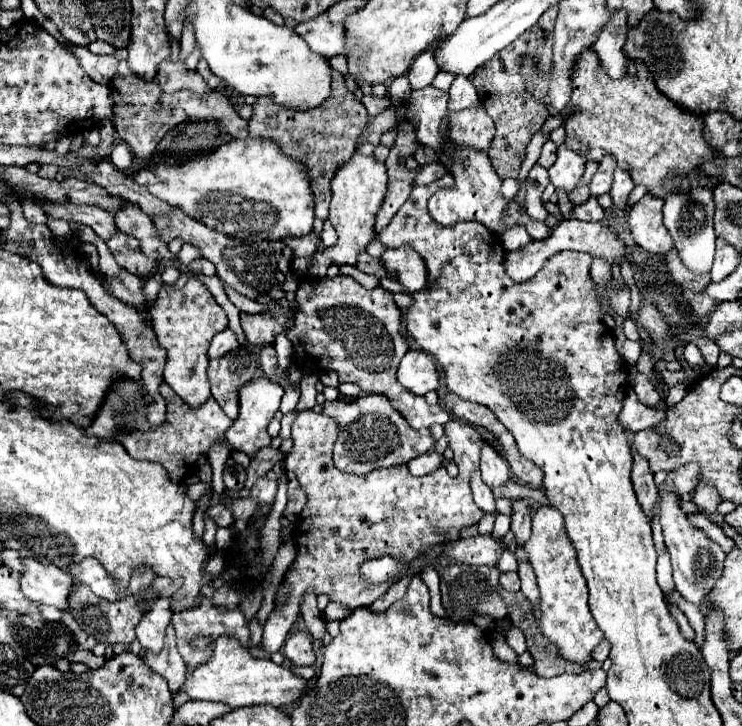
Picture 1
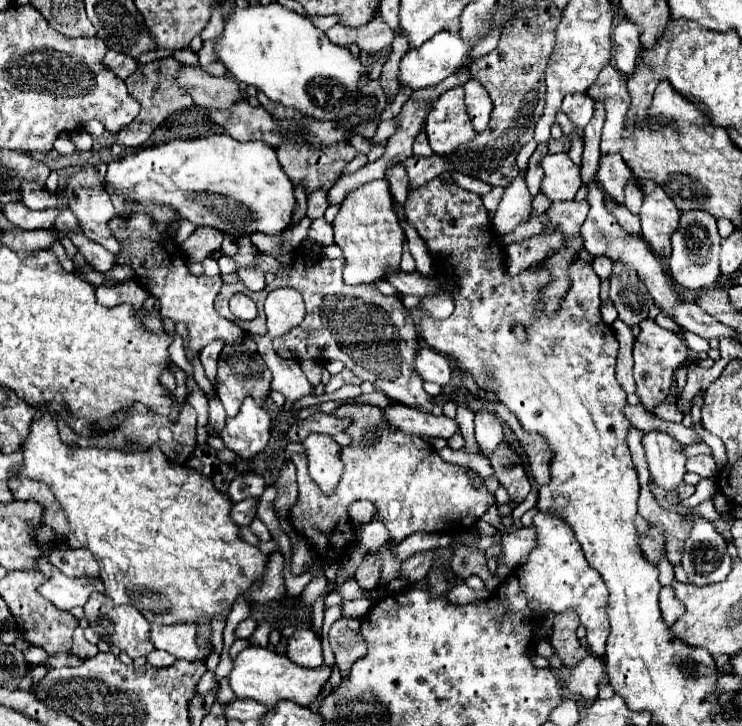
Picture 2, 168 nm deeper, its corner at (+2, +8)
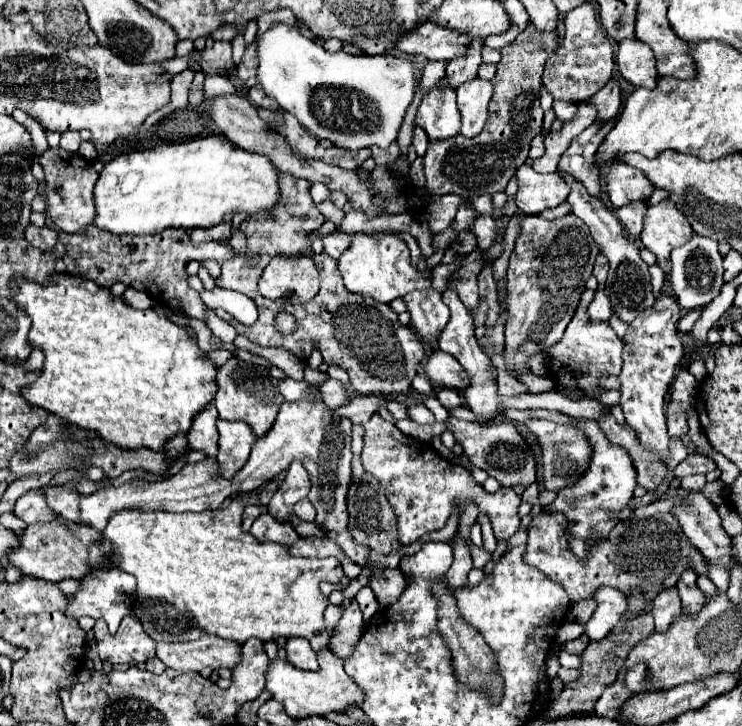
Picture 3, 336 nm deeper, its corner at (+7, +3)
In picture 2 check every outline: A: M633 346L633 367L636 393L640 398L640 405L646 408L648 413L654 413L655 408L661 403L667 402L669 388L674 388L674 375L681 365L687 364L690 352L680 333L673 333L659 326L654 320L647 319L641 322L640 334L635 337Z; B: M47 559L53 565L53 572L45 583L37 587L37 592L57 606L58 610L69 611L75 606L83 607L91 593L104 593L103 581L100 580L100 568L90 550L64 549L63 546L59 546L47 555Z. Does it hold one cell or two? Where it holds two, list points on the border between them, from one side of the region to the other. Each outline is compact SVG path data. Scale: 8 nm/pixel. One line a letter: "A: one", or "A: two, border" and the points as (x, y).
A: one
B: two, border (53, 565), (67, 576), (99, 577)

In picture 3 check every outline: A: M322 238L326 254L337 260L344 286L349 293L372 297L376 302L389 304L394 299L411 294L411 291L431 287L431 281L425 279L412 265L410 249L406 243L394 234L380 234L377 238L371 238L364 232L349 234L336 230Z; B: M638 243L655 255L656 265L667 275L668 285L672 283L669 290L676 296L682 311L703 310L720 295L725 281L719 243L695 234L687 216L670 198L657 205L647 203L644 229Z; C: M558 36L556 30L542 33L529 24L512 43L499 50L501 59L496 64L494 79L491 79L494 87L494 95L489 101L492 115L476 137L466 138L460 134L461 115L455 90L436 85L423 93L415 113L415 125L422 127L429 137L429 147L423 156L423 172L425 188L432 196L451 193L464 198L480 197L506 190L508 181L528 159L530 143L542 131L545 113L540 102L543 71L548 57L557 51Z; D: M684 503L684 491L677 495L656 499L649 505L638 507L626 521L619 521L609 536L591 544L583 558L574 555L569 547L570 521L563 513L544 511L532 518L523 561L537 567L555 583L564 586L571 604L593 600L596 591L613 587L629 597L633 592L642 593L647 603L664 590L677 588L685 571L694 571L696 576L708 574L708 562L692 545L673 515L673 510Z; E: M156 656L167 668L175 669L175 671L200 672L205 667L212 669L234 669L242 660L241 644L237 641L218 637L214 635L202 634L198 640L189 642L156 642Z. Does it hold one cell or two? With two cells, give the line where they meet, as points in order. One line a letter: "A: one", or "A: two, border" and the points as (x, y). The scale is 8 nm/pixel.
A: two, border (352, 234), (350, 245), (337, 260)
B: two, border (694, 233), (682, 246), (676, 247), (671, 252), (671, 268), (668, 277)
C: two, border (459, 134), (444, 138), (429, 142)
D: one
E: one

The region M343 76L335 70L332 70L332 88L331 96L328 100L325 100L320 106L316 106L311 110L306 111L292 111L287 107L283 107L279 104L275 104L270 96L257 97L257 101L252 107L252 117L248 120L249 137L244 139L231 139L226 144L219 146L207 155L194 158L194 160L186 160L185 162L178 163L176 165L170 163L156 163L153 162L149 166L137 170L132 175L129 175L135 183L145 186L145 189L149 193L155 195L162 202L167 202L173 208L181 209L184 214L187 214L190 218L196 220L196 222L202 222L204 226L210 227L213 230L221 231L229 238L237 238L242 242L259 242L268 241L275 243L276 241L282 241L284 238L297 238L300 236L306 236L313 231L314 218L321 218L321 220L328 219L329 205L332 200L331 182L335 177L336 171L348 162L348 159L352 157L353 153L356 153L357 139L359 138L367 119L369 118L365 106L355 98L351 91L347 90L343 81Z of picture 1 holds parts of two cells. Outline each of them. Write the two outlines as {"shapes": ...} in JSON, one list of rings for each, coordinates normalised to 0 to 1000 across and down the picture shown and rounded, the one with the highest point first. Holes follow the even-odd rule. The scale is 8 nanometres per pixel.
{"shapes":[[[[447,96],[447,121],[446,132],[431,146],[419,152],[394,153],[387,147],[371,143],[364,132],[346,134],[346,139],[340,147],[340,161],[334,165],[336,189],[364,193],[376,201],[381,212],[408,227],[423,271],[423,291],[426,300],[433,303],[442,302],[443,282],[447,275],[446,251],[451,244],[453,236],[469,223],[476,211],[480,211],[481,191],[484,190],[495,164],[497,163],[492,146],[478,135],[473,125],[468,124],[462,112],[462,105],[451,96]]],[[[344,189],[311,191],[279,213],[251,220],[237,227],[206,223],[174,241],[182,252],[195,256],[201,266],[233,287],[272,306],[275,311],[298,318],[309,328],[326,333],[361,332],[371,335],[383,328],[412,325],[422,318],[423,271],[415,241],[404,223],[381,212],[376,201],[364,193]]]]}

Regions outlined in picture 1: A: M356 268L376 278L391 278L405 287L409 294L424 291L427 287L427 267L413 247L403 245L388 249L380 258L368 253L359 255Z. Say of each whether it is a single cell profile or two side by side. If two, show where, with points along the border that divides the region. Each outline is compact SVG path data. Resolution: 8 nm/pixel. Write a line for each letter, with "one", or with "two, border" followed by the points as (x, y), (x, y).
A: two, border (381, 258), (390, 269), (395, 271), (397, 274), (396, 279)

